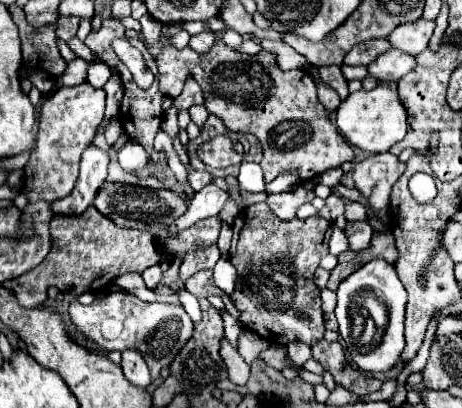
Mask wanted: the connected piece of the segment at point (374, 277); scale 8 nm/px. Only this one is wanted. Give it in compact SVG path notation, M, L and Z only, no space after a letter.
M380 258L362 266L338 288L336 318L340 336L352 360L362 372L388 372L404 348L404 306L406 292L396 274L396 268Z

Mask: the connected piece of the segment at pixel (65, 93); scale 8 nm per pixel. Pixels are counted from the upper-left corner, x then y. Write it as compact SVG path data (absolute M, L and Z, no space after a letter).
M82 82L78 86L62 86L44 100L38 128L38 144L24 168L22 194L26 194L28 202L54 202L72 192L78 180L80 156L86 146L92 144L98 124L104 118L104 100L104 90L98 90L88 82Z

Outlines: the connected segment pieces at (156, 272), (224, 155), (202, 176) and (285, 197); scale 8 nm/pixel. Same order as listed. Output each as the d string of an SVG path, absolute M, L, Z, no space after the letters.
M154 264L154 266L146 268L146 270L142 272L142 278L144 278L144 282L148 284L148 288L156 288L156 284L158 284L158 282L160 282L160 278L162 278L160 264Z
M216 136L210 142L204 142L198 148L198 158L212 168L228 168L230 166L230 138L228 136Z
M190 170L190 174L188 174L188 182L190 182L190 186L194 188L194 192L198 192L198 190L202 190L204 186L212 184L212 180L214 180L214 178L212 178L208 172Z
M298 186L296 190L292 192L284 192L284 194L270 194L266 198L268 206L272 208L272 212L282 218L282 220L292 220L294 218L294 212L298 206L306 204L306 202L312 202L314 198L314 190L306 188L306 186Z

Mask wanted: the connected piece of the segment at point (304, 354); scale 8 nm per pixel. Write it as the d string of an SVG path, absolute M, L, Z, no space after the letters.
M292 342L292 344L288 344L288 354L290 354L290 358L292 358L296 364L300 364L300 366L312 356L310 346L308 346L308 344L302 344L302 342Z

